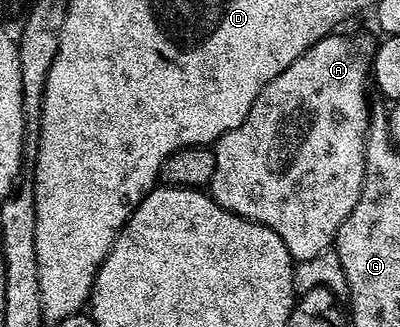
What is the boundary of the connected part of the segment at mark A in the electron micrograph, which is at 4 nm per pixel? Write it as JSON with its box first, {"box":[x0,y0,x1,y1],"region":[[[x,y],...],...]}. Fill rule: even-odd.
{"box":[210,32,370,263],"region":[[[333,32],[327,34],[322,40],[318,40],[318,44],[314,44],[306,52],[302,52],[302,56],[298,56],[298,60],[294,60],[294,64],[290,64],[290,68],[278,72],[278,76],[274,76],[274,80],[270,80],[270,84],[266,84],[266,88],[262,88],[258,100],[254,100],[246,120],[242,120],[242,124],[238,124],[238,128],[234,128],[216,139],[214,143],[216,167],[210,183],[212,199],[223,210],[229,210],[246,220],[262,224],[266,228],[270,228],[270,232],[278,232],[278,236],[286,244],[290,256],[297,263],[312,262],[314,256],[329,253],[338,236],[338,228],[342,228],[342,220],[346,220],[346,216],[350,216],[350,212],[354,212],[354,204],[358,204],[358,196],[362,192],[364,137],[368,131],[368,111],[370,109],[370,101],[368,102],[364,96],[364,89],[367,86],[370,86],[369,63],[356,51],[356,46],[350,39],[343,38],[340,32]]]}

